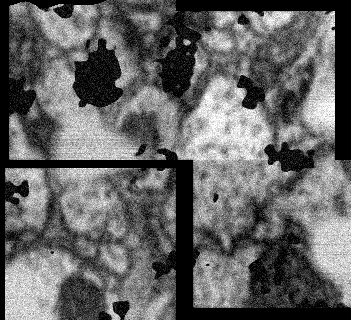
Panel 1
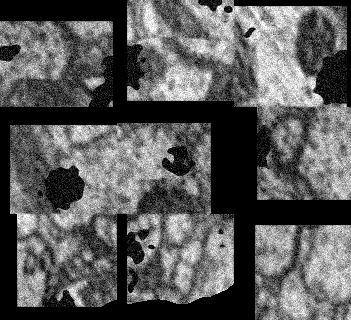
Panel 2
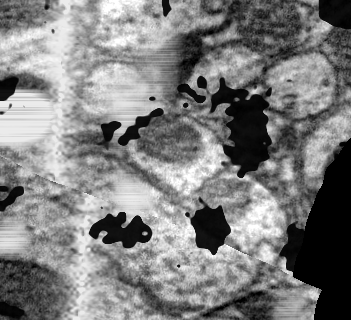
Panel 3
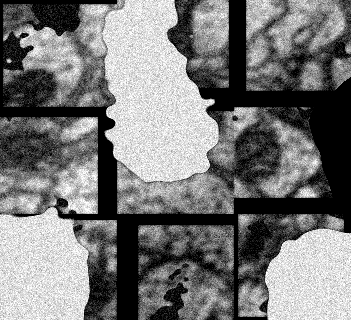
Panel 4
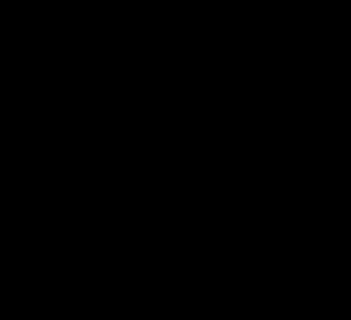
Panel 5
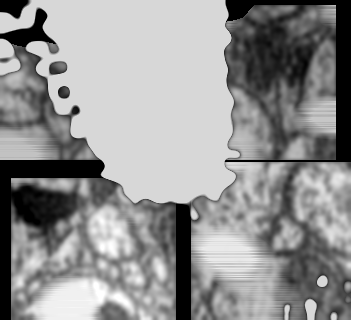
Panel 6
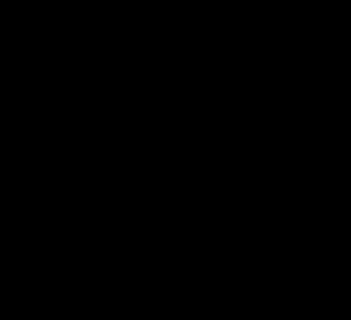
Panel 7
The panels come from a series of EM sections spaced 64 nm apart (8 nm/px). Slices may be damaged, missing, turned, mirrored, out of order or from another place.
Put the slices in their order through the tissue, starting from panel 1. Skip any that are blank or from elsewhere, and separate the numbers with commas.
1, 3, 6, 4, 2

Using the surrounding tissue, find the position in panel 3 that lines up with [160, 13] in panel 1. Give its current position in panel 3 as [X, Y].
[291, 177]

